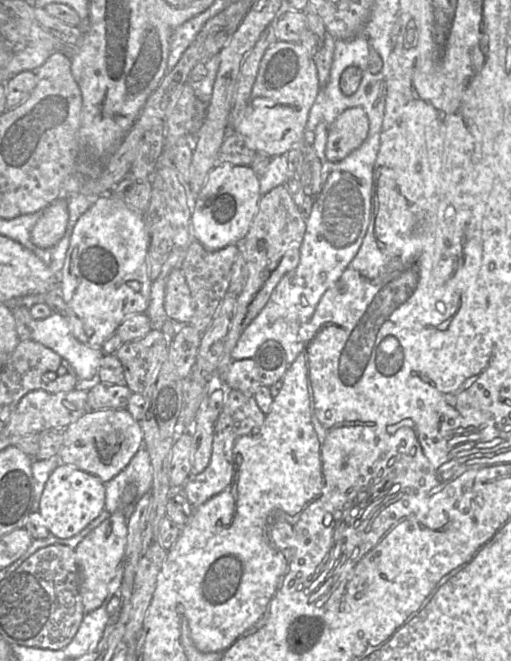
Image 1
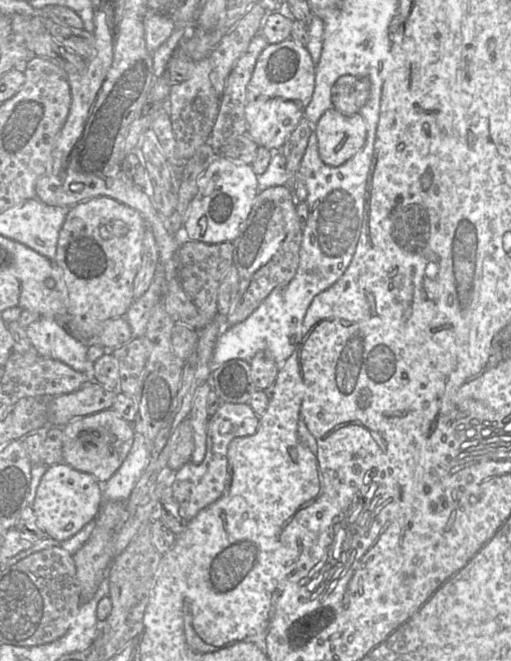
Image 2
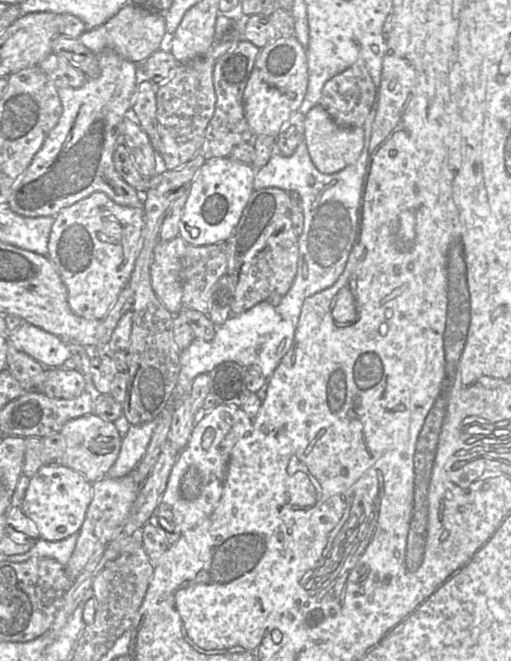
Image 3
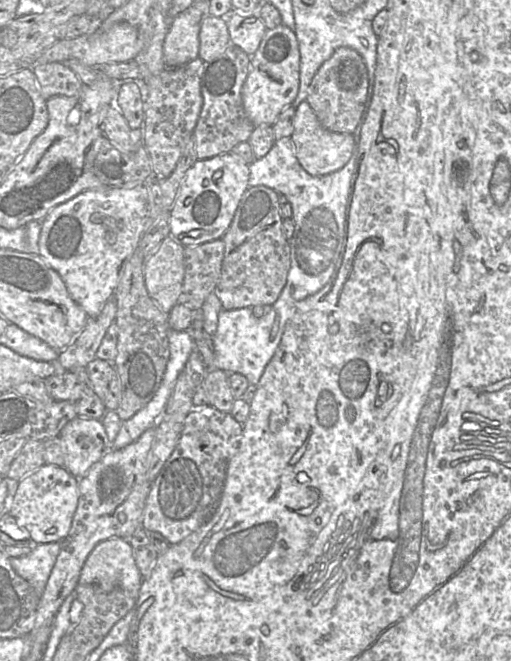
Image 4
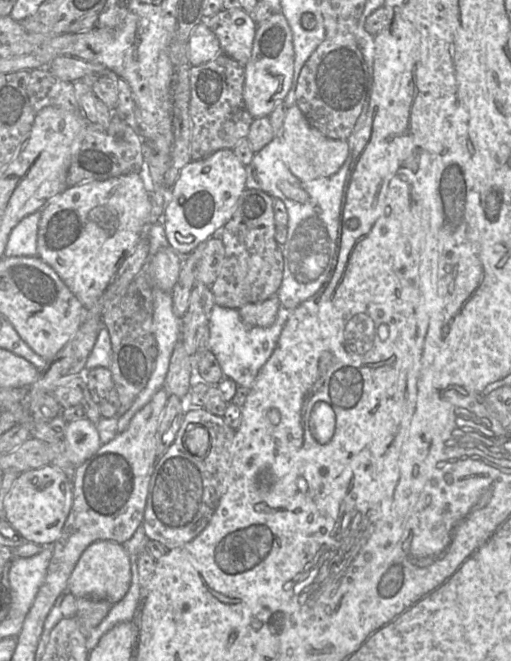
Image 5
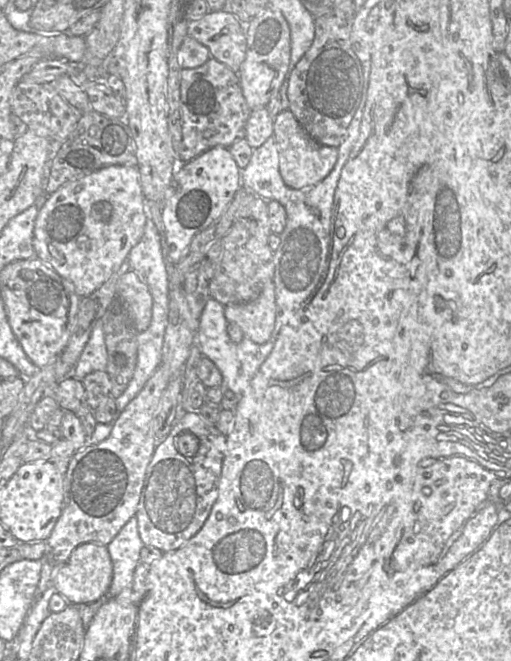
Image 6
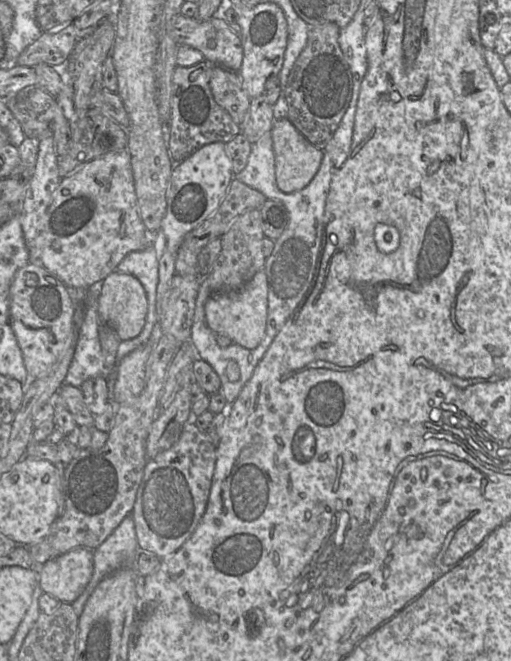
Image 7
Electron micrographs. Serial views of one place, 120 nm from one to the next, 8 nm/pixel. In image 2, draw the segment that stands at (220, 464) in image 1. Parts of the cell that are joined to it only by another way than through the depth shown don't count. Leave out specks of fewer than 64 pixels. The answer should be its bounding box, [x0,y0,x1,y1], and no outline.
[171,403,260,520]

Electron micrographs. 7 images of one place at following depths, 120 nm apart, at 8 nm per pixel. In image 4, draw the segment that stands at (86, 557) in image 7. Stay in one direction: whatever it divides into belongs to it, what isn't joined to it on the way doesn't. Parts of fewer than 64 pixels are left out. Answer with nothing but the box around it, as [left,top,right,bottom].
[79,538,143,592]

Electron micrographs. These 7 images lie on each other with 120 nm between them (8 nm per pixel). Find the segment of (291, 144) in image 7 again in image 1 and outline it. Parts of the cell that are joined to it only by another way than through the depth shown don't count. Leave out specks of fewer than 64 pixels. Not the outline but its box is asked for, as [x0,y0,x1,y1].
[326,109,369,162]

